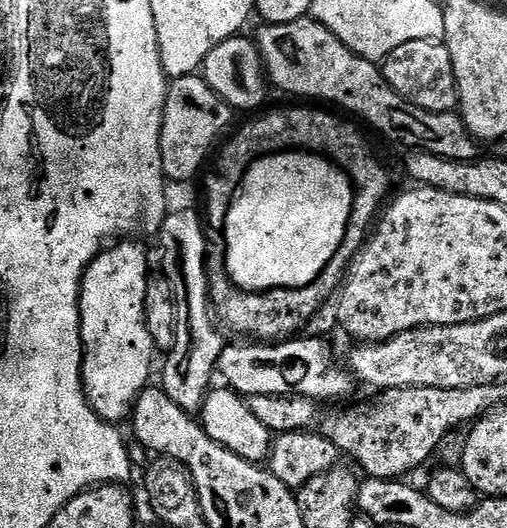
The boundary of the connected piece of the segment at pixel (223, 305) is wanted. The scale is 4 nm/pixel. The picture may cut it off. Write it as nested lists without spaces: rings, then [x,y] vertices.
[[[219,229],[206,232],[205,252],[206,283],[210,292],[211,309],[219,323],[222,322],[228,329],[242,335],[239,337],[266,344],[291,339],[301,333],[321,305],[332,298],[332,295],[326,292],[326,280],[330,280],[330,276],[324,273],[330,272],[329,266],[326,266],[308,287],[274,288],[264,293],[249,293],[242,288],[235,288],[227,274],[226,237]]]

